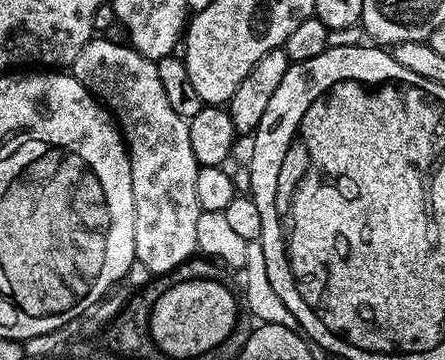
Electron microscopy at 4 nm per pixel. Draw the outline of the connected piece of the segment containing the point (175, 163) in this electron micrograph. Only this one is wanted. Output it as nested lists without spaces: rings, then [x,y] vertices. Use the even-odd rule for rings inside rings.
[[[95,36],[75,56],[71,67],[74,78],[81,81],[90,94],[113,115],[125,140],[131,164],[131,192],[135,200],[135,259],[148,268],[150,275],[164,276],[179,264],[198,253],[195,240],[195,224],[201,215],[199,196],[195,196],[195,176],[197,161],[191,152],[191,132],[189,123],[167,101],[163,84],[159,81],[157,62],[144,58],[132,46],[121,43],[111,44],[102,36]]]

